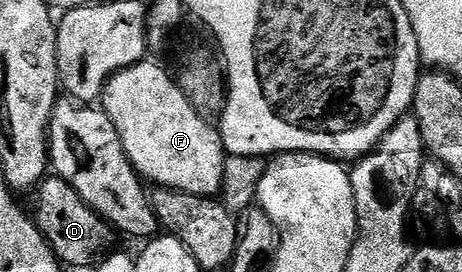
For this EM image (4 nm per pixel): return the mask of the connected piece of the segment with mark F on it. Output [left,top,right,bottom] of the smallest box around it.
[101,60,225,198]

